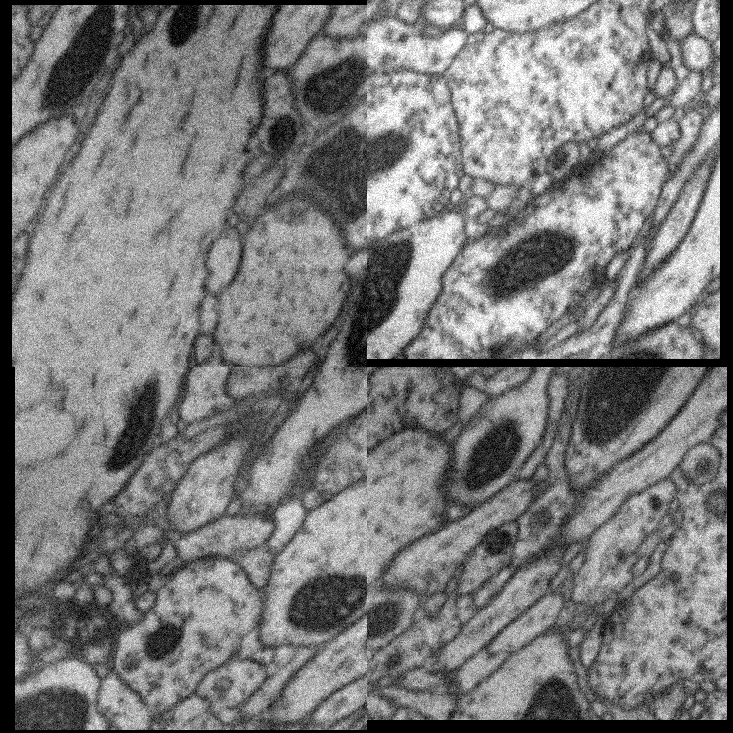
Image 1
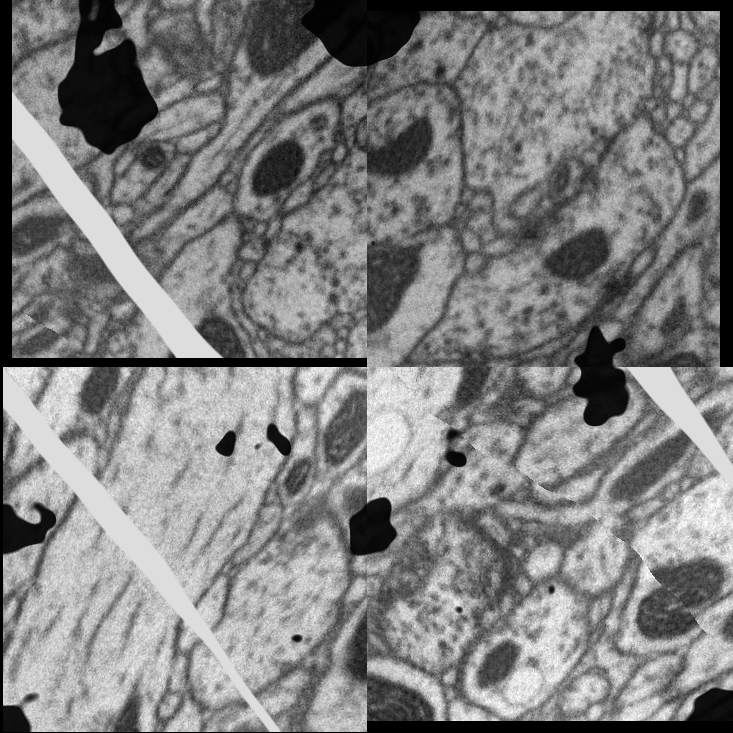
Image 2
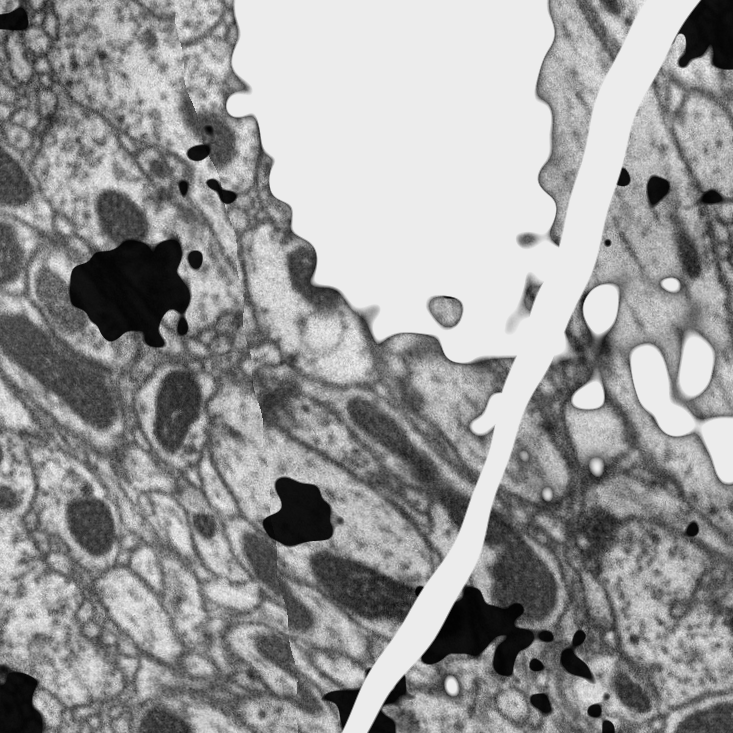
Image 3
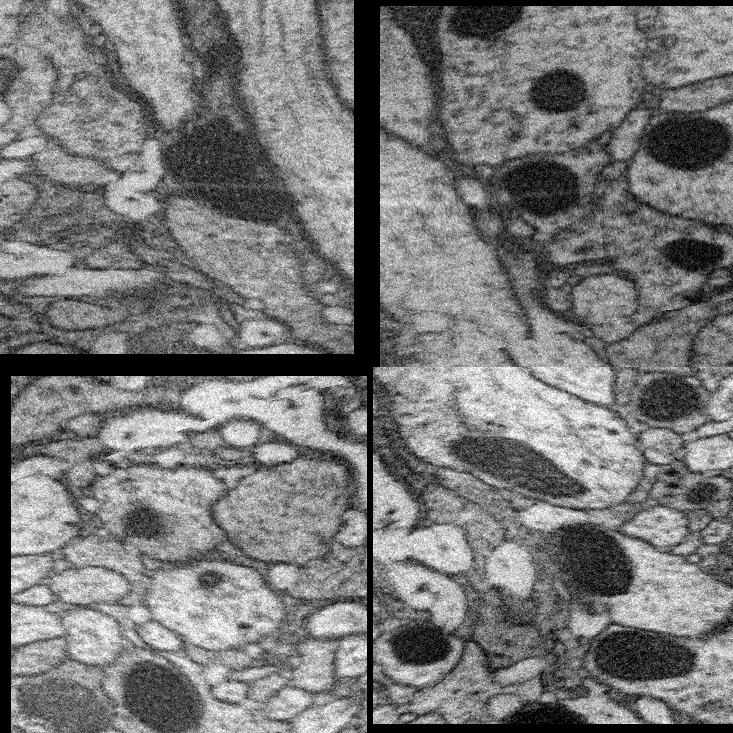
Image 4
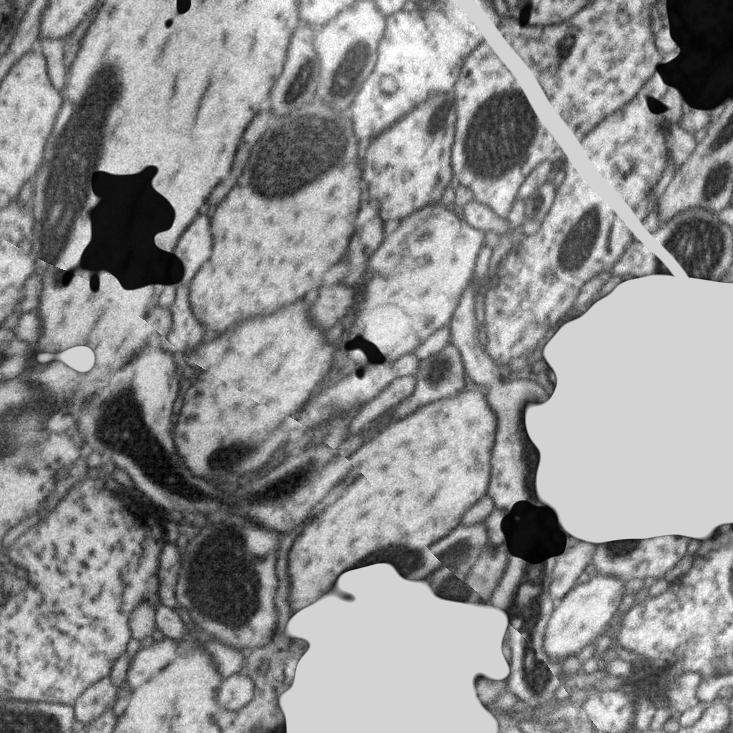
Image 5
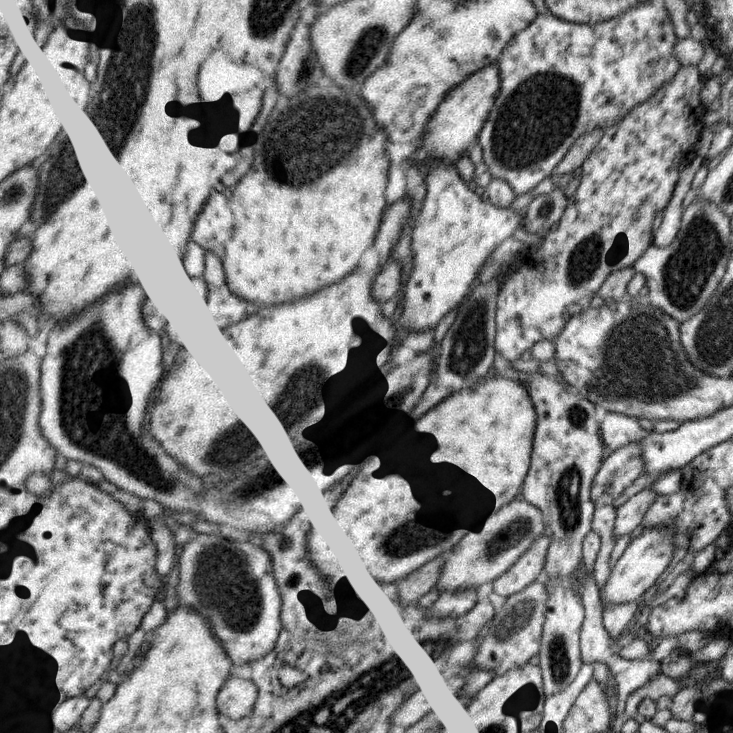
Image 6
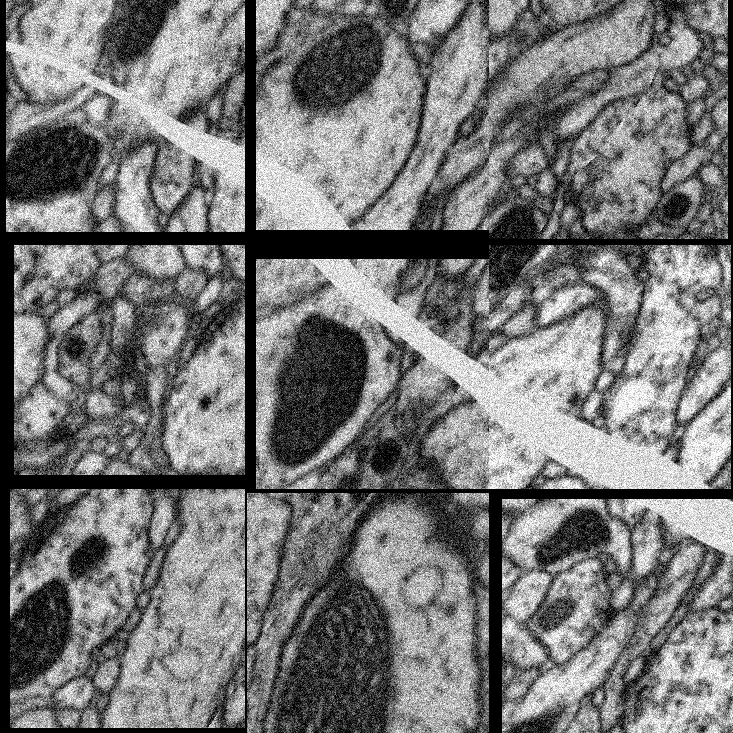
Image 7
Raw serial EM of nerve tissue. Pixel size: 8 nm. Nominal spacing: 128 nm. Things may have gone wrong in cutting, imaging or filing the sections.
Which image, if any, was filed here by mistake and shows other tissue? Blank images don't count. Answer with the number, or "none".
4

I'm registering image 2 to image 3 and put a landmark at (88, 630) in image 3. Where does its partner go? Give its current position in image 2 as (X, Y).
(272, 261)

